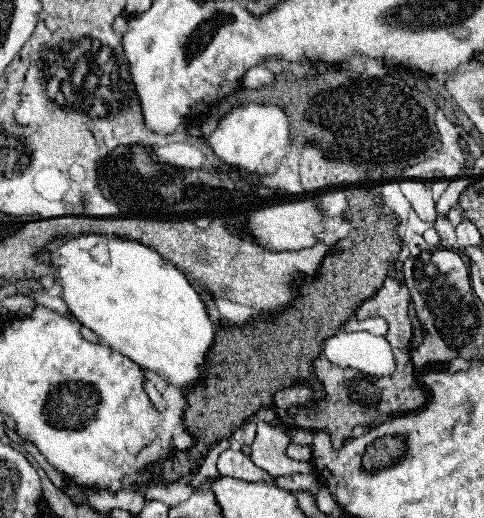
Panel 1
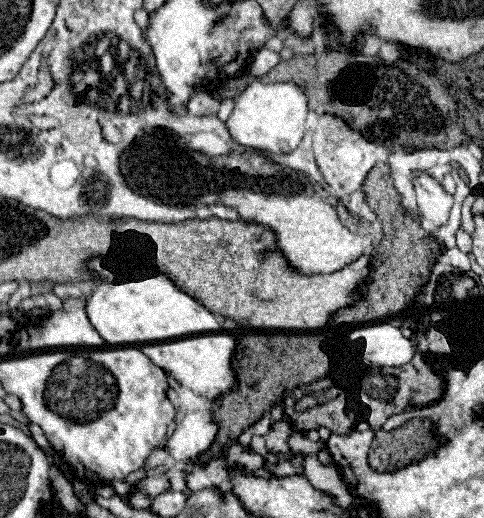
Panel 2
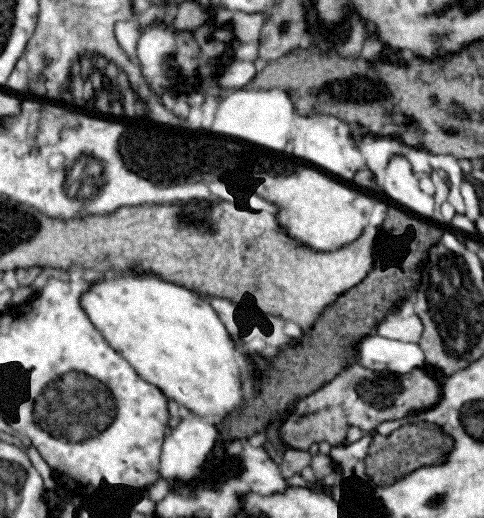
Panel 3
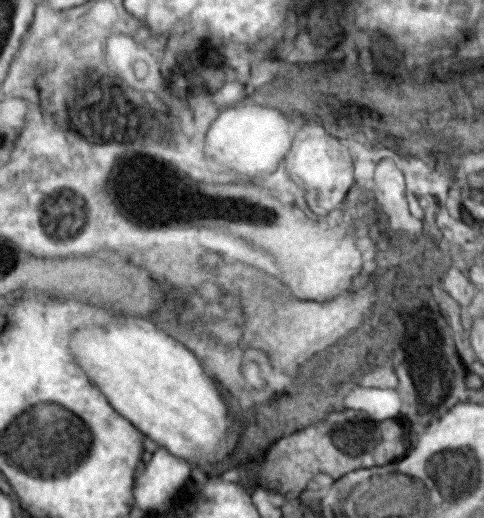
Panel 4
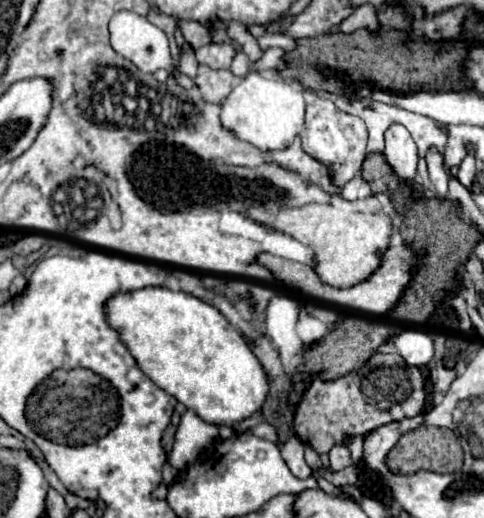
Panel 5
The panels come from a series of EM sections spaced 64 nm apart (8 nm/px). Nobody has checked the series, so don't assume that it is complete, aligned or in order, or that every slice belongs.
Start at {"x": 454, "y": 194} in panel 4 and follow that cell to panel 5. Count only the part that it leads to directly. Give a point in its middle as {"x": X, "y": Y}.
{"x": 468, "y": 168}

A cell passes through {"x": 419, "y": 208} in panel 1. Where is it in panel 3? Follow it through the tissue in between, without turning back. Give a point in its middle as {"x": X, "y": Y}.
{"x": 403, "y": 187}

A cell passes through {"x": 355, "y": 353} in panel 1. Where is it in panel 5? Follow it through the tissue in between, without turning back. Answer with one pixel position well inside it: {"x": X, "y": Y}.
{"x": 417, "y": 348}

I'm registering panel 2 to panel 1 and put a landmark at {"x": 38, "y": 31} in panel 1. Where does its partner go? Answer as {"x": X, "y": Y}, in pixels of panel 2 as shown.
{"x": 53, "y": 25}

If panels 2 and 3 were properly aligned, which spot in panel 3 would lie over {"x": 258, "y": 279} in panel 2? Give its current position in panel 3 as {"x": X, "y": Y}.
{"x": 247, "y": 259}

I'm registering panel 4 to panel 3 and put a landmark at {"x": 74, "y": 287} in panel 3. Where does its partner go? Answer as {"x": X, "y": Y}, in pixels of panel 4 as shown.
{"x": 51, "y": 319}

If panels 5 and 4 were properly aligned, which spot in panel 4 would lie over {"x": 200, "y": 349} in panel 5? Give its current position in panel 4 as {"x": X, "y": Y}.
{"x": 175, "y": 390}

